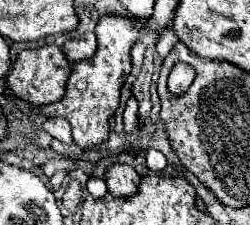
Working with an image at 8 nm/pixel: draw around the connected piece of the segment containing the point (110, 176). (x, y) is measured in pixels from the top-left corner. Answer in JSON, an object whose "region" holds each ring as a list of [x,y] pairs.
{"region":[[[113,163],[105,171],[105,183],[109,187],[109,193],[115,197],[129,197],[137,191],[141,181],[141,175],[131,167],[123,163]]]}

